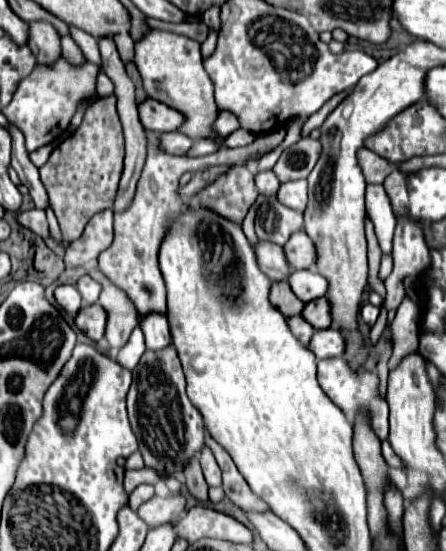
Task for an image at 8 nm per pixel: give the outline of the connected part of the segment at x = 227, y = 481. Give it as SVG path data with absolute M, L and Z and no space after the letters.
M206 434L206 446L214 452L218 466L222 468L222 488L224 488L226 496L246 512L268 512L270 510L268 504L250 490L250 486L246 484L246 480L234 466L232 458L226 454L226 450L222 450L222 446L218 446L210 438L210 434Z

